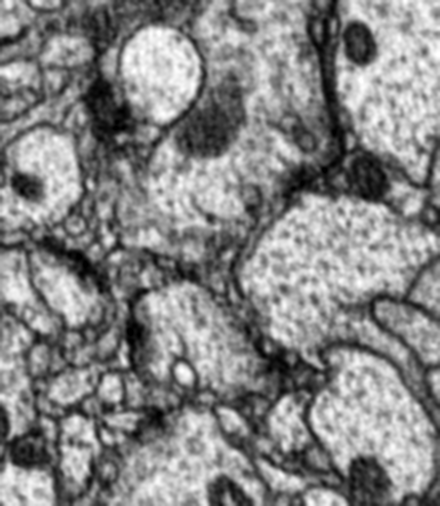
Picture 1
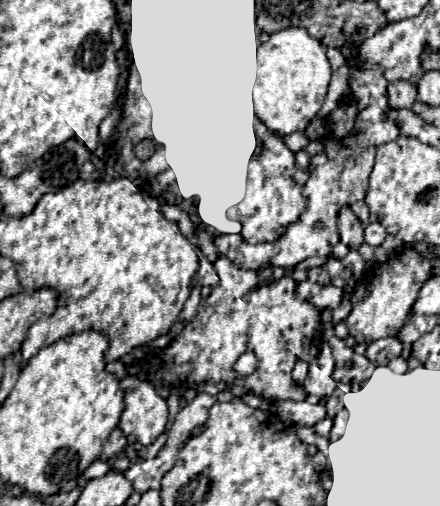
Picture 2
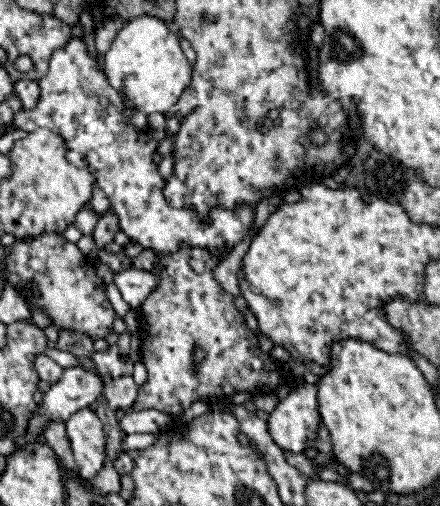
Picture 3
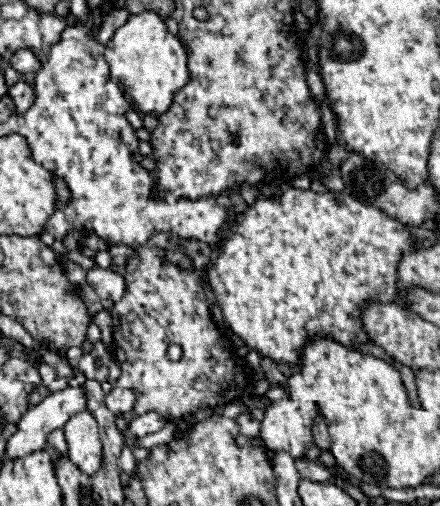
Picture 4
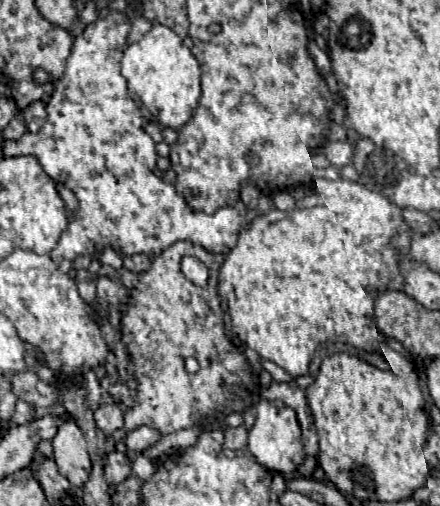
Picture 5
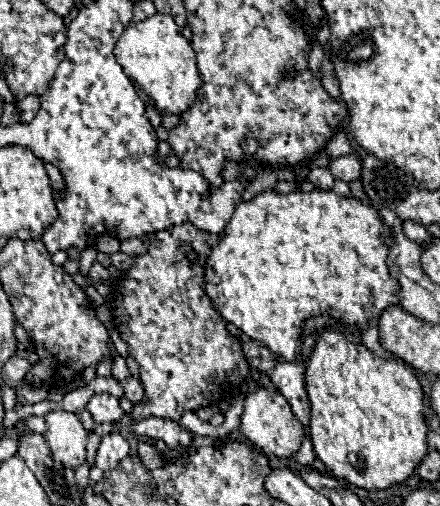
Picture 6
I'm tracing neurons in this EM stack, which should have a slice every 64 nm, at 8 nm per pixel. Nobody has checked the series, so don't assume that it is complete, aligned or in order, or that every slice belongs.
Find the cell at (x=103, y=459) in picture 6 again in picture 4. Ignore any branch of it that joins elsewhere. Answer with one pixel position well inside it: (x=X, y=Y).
(x=127, y=463)

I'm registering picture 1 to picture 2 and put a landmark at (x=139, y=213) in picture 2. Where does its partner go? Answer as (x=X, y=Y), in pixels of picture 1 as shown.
(x=290, y=223)

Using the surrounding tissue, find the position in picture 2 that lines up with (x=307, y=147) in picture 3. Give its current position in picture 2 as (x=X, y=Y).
(x=155, y=158)

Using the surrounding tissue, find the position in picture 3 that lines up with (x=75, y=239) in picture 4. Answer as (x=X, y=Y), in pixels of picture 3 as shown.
(x=101, y=238)

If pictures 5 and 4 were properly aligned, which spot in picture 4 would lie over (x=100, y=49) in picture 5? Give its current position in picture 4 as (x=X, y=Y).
(x=83, y=35)

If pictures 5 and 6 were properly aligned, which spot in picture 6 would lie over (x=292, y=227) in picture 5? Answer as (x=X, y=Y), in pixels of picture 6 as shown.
(x=288, y=213)

